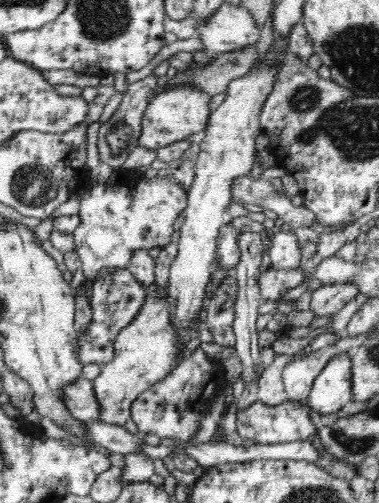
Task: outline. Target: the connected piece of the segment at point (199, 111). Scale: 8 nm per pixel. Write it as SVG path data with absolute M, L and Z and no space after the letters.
M177 84L174 88L167 88L153 96L143 113L139 145L155 151L171 143L200 137L206 130L210 117L210 99L209 94L191 84Z

